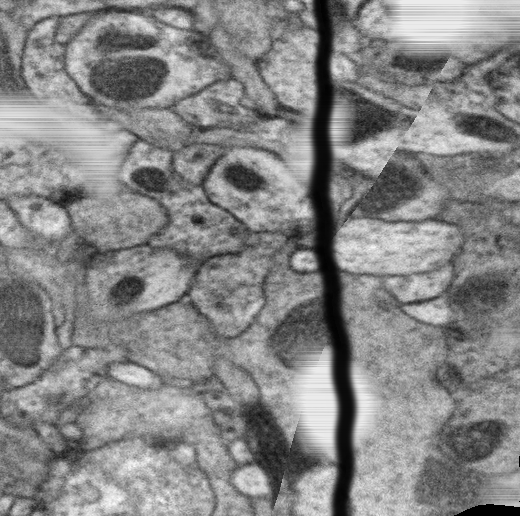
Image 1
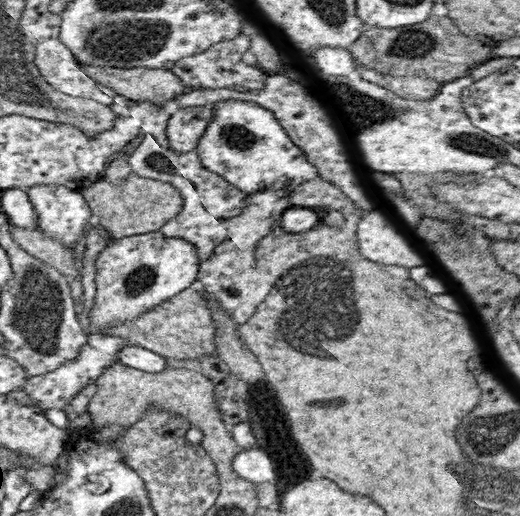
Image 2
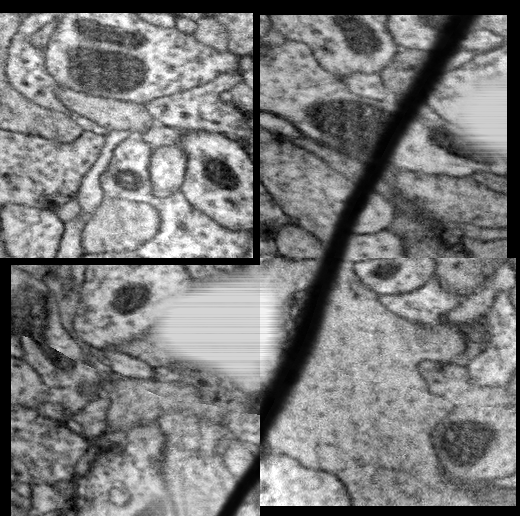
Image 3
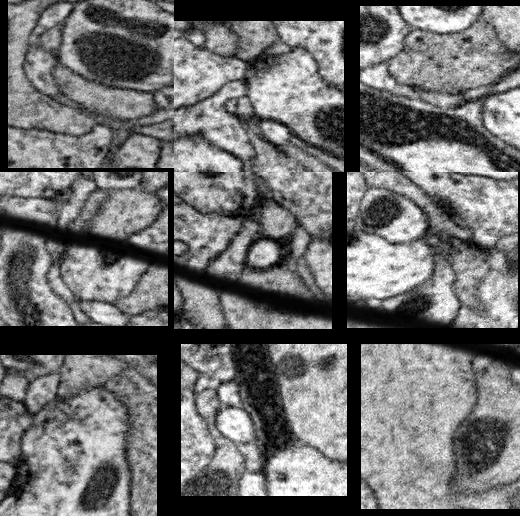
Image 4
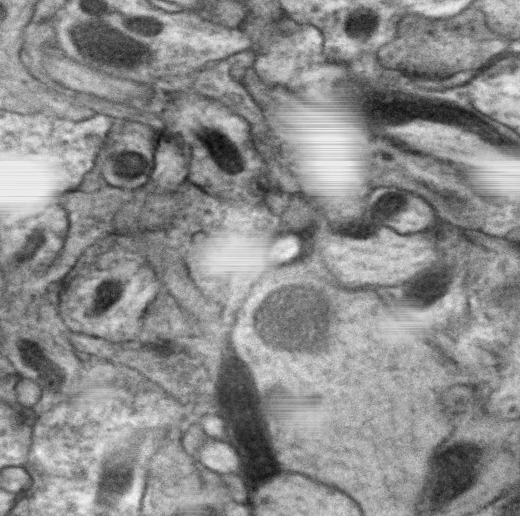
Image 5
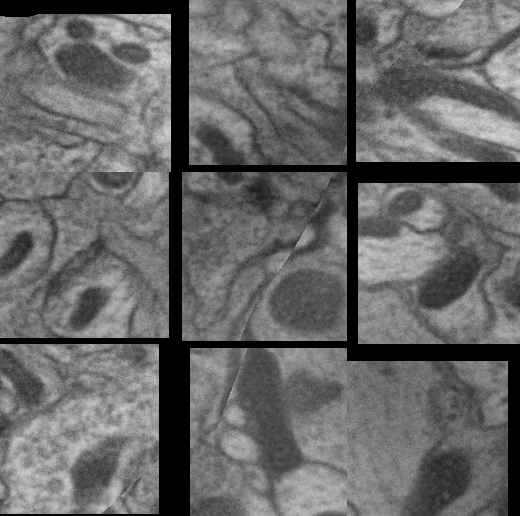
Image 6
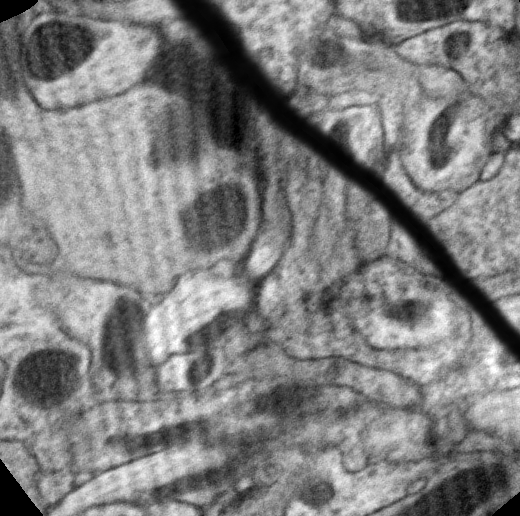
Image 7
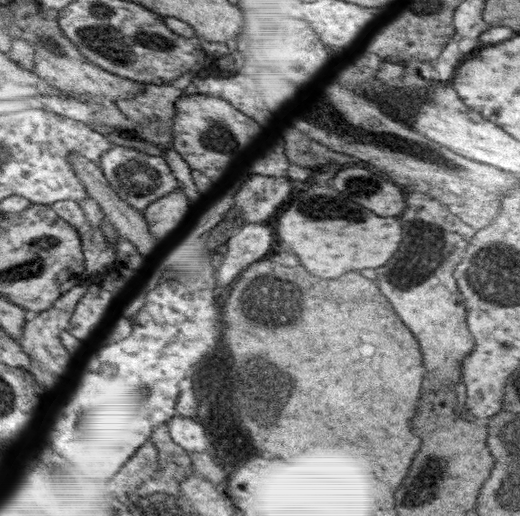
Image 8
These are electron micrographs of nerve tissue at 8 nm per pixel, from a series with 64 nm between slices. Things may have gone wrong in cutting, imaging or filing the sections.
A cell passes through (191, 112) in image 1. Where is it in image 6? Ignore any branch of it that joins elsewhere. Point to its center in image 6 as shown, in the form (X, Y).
(221, 82)

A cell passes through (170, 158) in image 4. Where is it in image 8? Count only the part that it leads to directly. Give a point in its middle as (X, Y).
(168, 214)

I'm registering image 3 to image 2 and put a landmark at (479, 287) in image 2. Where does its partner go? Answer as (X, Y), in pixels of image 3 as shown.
(476, 260)

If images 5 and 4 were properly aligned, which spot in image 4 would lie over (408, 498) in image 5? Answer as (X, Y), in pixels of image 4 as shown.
(424, 483)

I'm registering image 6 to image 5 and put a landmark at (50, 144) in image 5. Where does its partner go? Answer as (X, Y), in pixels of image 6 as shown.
(38, 170)

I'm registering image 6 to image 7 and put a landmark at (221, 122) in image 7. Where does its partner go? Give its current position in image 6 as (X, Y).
(266, 379)

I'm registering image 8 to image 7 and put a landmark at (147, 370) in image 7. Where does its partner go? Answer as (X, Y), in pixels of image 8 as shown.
(413, 222)

